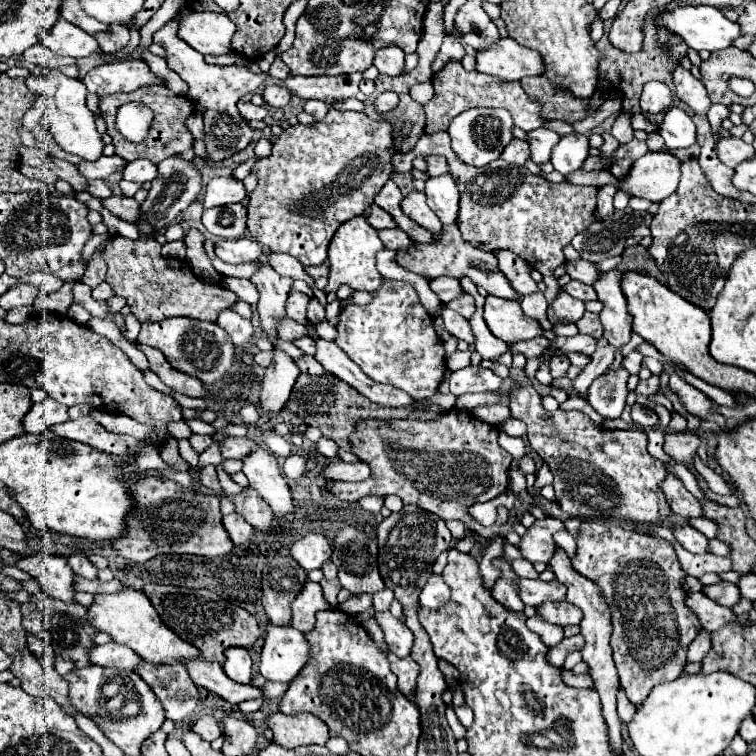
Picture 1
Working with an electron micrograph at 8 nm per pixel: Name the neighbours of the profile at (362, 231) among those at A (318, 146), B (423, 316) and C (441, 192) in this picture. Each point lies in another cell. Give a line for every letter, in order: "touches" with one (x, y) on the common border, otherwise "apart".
A: touches (335, 233)
B: touches (379, 287)
C: apart

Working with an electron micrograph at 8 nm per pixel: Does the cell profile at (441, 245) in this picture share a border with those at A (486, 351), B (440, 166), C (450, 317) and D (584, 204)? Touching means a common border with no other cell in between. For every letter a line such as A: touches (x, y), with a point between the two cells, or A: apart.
A: touches (470, 279)
B: apart
C: apart
D: touches (469, 243)

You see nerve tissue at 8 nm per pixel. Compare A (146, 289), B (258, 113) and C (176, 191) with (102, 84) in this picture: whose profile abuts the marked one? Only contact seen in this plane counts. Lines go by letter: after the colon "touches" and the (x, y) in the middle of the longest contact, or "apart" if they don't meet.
A: apart
B: apart
C: apart

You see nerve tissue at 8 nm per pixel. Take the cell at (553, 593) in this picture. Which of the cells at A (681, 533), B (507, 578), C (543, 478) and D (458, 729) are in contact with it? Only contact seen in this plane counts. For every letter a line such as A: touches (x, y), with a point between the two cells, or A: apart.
A: apart
B: touches (517, 592)
C: apart
D: apart

